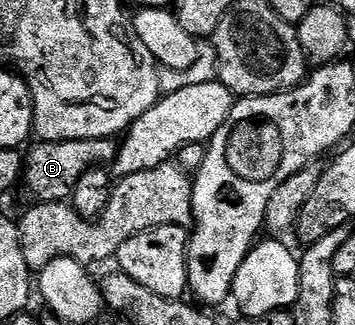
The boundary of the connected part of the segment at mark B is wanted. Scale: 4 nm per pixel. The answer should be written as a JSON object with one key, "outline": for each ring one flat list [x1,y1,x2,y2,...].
{"outline":[[114,139,105,140,53,140,36,143,36,148,26,153,22,183,27,184,27,192,32,201,44,204,67,202,77,186,81,174,91,168,111,166,119,153,120,145]]}

